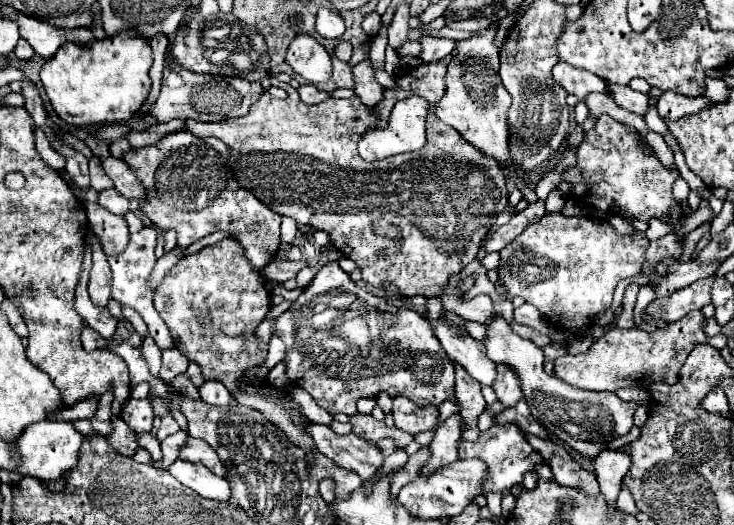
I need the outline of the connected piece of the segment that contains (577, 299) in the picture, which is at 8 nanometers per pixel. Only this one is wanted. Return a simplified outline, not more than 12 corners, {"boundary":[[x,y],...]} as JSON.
{"boundary":[[548,214],[498,274],[558,332],[608,310],[648,240]]}

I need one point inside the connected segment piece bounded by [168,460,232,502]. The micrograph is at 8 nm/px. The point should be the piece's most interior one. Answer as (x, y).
(209, 485)

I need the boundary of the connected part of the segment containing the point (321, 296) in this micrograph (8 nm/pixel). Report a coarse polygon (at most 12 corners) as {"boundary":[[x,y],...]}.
{"boundary":[[310,282],[274,332],[330,414],[454,400],[430,322]]}

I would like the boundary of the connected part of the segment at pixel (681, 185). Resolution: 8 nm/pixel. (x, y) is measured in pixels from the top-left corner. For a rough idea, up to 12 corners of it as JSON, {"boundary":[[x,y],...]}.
{"boundary":[[679,177],[673,186],[676,201],[686,204],[690,188]]}

